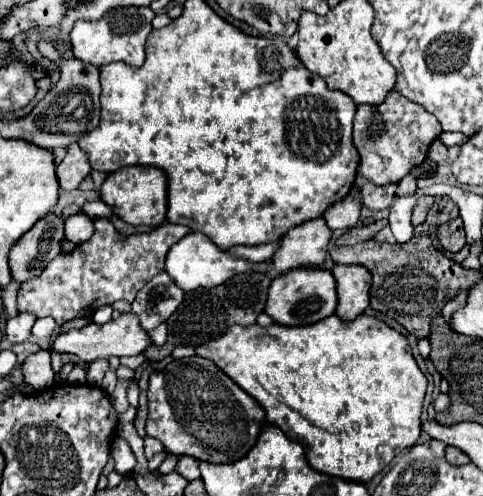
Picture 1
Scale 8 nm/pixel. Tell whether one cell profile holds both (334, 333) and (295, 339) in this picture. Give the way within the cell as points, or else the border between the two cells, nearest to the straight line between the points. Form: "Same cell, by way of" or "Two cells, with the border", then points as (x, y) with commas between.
Same cell, by way of (316, 332)

